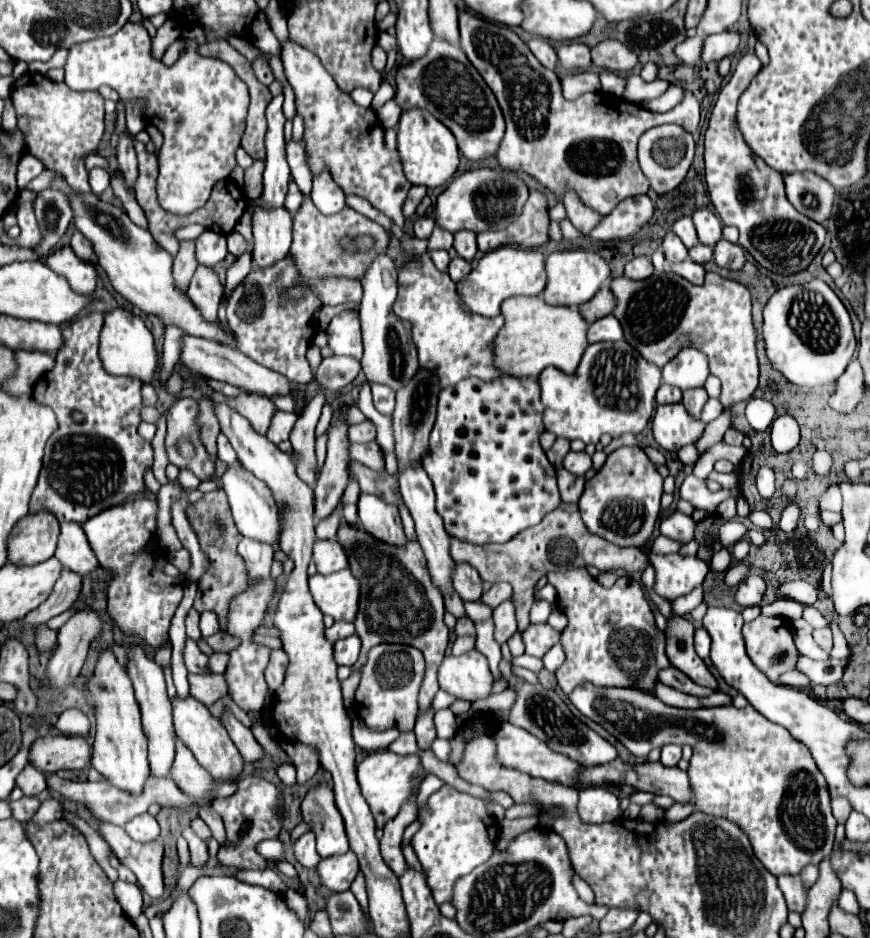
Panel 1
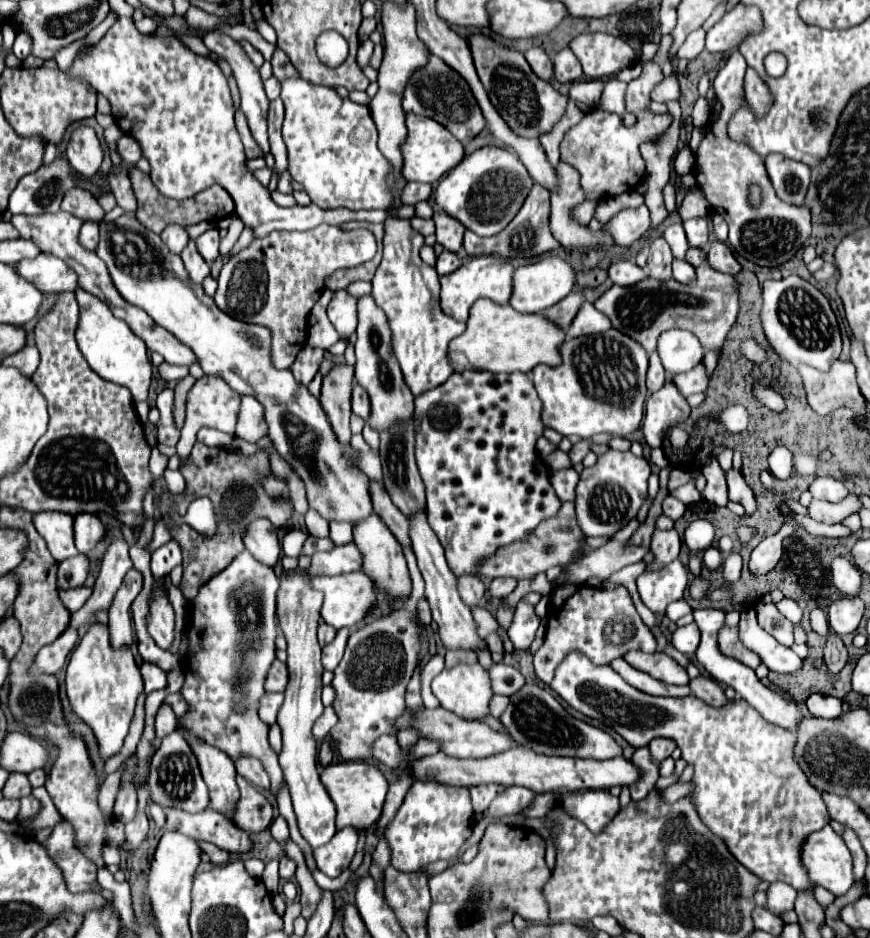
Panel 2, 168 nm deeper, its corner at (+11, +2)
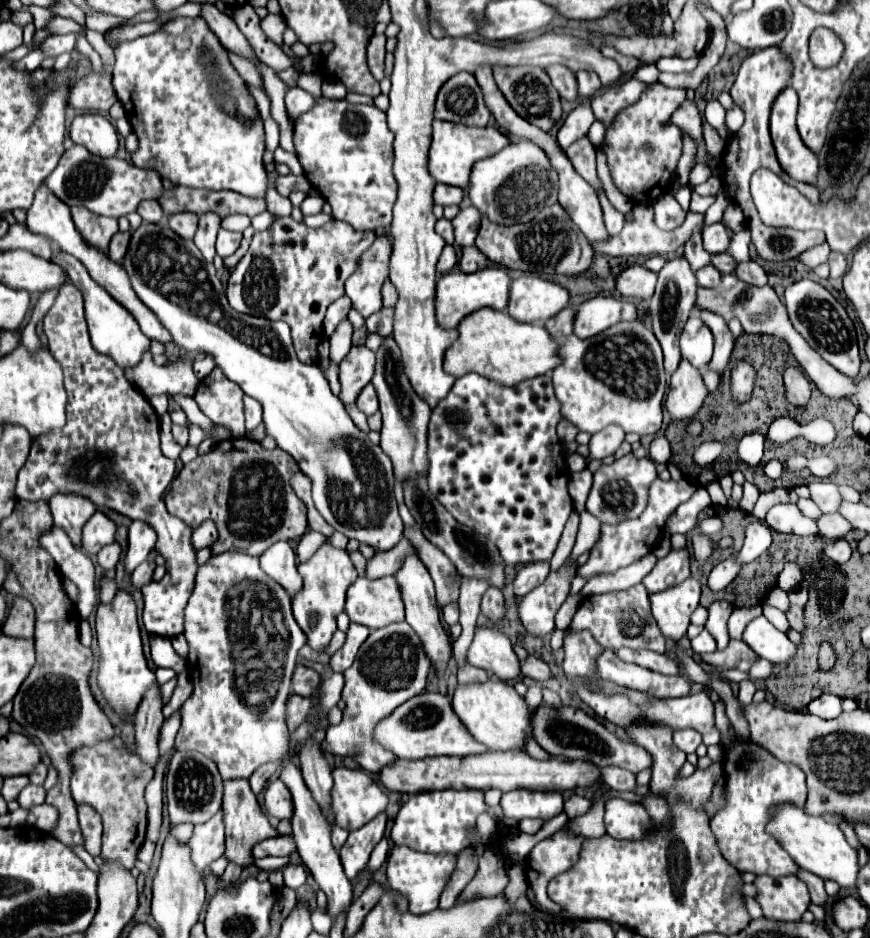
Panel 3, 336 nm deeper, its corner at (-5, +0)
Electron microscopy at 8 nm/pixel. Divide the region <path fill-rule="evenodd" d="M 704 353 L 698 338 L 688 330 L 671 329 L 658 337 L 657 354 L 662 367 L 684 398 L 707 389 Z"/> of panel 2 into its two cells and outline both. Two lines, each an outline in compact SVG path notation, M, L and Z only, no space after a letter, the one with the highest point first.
M667 330L657 340L657 354L669 376L689 372L703 363L704 353L698 338L688 330Z
M698 363L698 366L689 372L671 375L670 379L684 398L689 398L696 393L705 393L709 384L703 363Z

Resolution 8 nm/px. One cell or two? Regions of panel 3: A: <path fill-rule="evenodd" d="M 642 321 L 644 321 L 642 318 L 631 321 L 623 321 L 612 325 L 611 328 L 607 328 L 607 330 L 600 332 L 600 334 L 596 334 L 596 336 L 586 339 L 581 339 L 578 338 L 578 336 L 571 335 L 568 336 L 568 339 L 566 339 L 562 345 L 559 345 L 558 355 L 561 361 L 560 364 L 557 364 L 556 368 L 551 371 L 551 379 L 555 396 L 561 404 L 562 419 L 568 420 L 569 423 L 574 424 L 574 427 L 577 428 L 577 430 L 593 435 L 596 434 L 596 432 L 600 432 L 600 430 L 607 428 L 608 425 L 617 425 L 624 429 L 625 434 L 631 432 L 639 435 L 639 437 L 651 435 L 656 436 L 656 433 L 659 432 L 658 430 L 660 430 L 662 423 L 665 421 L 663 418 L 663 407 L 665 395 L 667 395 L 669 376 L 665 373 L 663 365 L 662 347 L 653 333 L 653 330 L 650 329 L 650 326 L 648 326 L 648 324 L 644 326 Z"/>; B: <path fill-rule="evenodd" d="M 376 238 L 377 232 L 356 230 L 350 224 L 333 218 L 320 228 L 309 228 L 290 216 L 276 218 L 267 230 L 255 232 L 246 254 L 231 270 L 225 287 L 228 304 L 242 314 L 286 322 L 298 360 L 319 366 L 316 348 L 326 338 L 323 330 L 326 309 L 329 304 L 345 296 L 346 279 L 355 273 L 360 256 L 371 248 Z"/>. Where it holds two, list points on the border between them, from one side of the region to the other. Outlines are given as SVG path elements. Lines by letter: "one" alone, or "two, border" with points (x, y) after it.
A: one
B: one

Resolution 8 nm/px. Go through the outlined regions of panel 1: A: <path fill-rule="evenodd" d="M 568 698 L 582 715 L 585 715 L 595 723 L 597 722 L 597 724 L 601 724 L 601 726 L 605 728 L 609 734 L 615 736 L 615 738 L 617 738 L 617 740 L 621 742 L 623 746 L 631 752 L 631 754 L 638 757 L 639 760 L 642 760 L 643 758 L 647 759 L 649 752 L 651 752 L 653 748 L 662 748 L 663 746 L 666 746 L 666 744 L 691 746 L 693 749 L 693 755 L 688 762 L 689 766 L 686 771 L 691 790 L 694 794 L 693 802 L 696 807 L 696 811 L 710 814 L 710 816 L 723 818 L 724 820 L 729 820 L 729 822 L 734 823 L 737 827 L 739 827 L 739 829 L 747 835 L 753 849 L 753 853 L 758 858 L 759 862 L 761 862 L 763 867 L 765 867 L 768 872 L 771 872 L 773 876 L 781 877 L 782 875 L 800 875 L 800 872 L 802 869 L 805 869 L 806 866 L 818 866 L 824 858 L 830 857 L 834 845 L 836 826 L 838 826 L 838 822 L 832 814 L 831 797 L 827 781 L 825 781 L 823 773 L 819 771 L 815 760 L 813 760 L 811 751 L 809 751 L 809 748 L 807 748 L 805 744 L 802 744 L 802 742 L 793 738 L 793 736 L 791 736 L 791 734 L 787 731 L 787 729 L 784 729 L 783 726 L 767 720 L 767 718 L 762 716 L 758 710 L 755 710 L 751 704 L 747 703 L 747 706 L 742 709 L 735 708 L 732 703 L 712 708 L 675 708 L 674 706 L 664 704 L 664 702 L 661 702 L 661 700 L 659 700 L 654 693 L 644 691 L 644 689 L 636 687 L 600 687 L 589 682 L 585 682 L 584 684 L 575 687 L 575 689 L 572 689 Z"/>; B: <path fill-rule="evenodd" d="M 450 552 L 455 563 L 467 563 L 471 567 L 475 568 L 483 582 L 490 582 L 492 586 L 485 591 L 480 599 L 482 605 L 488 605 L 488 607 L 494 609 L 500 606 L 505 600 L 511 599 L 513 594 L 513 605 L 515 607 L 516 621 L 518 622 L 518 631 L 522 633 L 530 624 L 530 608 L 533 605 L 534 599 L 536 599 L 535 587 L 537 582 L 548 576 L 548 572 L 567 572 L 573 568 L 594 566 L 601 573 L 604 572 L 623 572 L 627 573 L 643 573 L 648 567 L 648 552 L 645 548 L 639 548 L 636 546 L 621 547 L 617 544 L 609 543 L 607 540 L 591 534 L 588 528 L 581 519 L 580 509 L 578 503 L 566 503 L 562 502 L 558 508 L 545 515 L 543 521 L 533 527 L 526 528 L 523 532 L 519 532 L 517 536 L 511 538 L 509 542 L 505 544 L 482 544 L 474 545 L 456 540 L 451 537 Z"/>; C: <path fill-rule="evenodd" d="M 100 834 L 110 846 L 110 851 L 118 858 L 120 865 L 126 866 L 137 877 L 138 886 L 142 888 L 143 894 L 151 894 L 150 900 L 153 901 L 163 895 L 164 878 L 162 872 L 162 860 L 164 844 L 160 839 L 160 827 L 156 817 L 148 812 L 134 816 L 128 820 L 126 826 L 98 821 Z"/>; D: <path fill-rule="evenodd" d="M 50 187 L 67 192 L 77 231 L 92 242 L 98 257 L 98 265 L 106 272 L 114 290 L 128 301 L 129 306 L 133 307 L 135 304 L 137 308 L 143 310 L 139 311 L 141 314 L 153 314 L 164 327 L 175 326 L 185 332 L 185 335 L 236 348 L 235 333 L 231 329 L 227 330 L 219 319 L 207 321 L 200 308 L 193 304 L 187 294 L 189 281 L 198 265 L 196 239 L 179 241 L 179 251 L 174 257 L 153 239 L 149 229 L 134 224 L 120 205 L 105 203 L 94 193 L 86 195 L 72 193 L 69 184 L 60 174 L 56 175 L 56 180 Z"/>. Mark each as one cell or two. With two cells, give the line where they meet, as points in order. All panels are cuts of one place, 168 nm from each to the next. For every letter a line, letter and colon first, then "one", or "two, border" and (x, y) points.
A: one
B: two, border (492, 584), (506, 581), (512, 587), (512, 593)
C: two, border (124, 827), (123, 829), (133, 839), (145, 842), (159, 839)
D: two, border (174, 257), (171, 273), (175, 284), (185, 291)

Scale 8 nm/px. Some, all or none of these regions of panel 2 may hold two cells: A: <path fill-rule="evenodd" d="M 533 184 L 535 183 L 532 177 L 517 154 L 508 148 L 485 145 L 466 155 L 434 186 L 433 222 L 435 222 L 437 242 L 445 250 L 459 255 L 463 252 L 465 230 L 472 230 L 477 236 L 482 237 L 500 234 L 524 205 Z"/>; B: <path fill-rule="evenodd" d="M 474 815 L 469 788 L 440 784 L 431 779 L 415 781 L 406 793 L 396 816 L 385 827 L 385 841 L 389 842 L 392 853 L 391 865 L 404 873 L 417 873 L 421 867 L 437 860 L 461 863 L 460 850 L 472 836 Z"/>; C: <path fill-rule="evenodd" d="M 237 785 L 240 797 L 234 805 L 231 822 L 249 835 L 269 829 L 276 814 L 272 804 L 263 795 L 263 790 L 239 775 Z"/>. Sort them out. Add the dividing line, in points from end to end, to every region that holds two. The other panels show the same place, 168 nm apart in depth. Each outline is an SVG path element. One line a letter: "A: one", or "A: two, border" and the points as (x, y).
A: two, border (435, 210), (446, 212), (467, 229)
B: one
C: one

